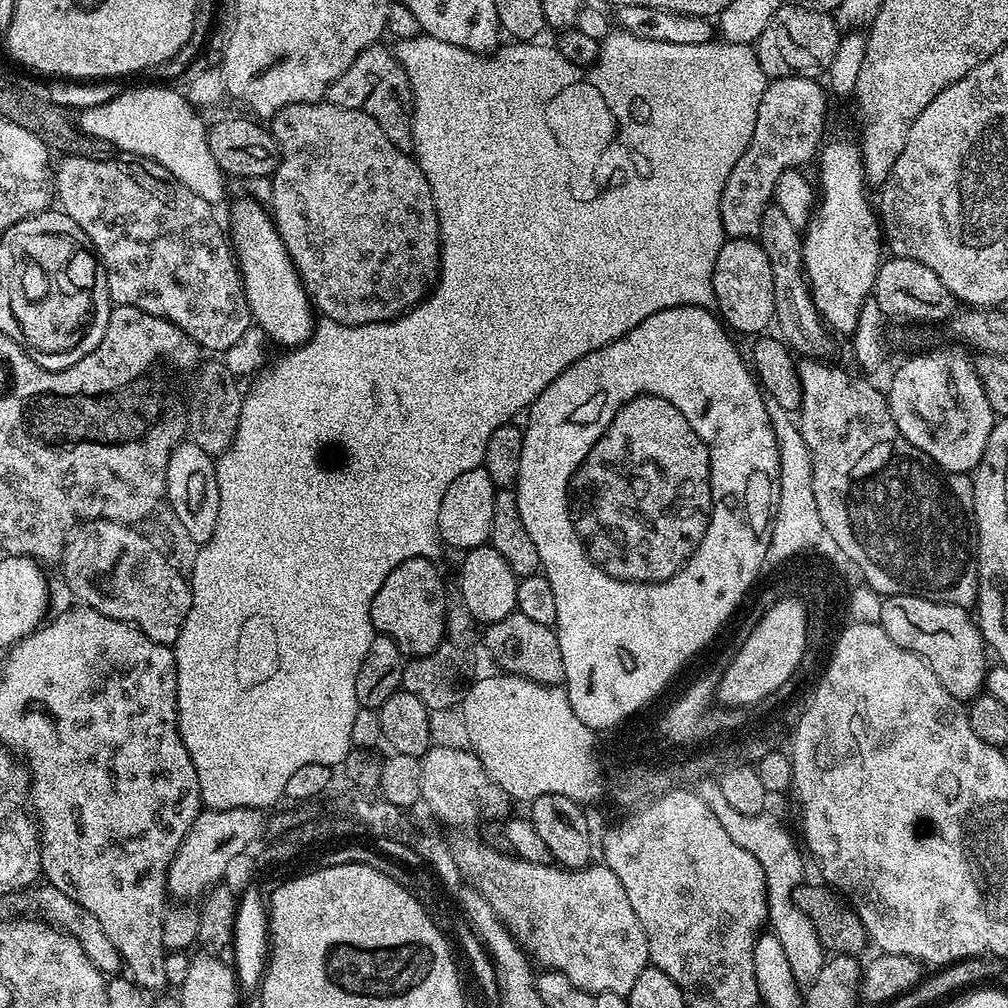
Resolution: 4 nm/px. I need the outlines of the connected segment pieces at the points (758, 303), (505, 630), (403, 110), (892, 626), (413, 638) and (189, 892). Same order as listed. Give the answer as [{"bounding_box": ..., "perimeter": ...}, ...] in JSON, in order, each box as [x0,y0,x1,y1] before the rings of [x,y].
[{"bounding_box":[712,239,776,336],"perimeter":[[[727,239],[715,259],[712,281],[717,313],[731,331],[756,336],[769,329],[776,312],[773,271],[757,239]]]},{"bounding_box":[482,611,564,685],"perimeter":[[[515,611],[498,622],[487,625],[482,632],[482,644],[488,647],[490,655],[496,659],[497,669],[509,676],[521,676],[535,684],[559,685],[564,679],[562,650],[552,628],[542,626],[542,622],[533,622],[526,614]]]},{"bounding_box":[327,43,412,150],"perimeter":[[[383,43],[371,44],[348,69],[328,88],[327,103],[340,108],[362,110],[370,114],[382,126],[386,138],[405,150],[412,147],[412,87],[406,78],[406,70],[391,51],[383,48]]]},{"bounding_box":[879,596,990,702],"perimeter":[[[886,596],[882,599],[879,623],[902,650],[924,657],[930,670],[938,674],[938,682],[942,682],[956,700],[970,702],[981,695],[990,660],[984,657],[984,636],[969,609],[917,596]]]},{"bounding_box":[370,556,446,658],"perimeter":[[[427,556],[402,562],[390,570],[390,578],[382,582],[382,590],[374,594],[370,610],[373,628],[377,633],[391,636],[398,650],[408,658],[429,656],[444,643],[446,580],[432,564],[435,563]]]},{"bounding_box":[168,808,266,902],"perimeter":[[[259,808],[201,810],[198,818],[194,818],[186,838],[182,838],[182,846],[178,846],[168,867],[168,896],[176,899],[176,902],[192,902],[188,900],[195,901],[203,897],[209,888],[215,888],[223,881],[226,866],[243,857],[246,853],[244,851],[259,838],[260,831],[266,828],[264,816],[265,813]]]}]

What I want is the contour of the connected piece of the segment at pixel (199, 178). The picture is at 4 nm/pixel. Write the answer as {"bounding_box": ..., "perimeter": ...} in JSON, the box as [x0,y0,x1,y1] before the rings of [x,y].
{"bounding_box":[78,85,226,205],"perimeter":[[[153,85],[125,89],[108,103],[83,109],[78,116],[80,130],[110,142],[113,149],[124,151],[121,153],[155,161],[196,196],[210,205],[219,205],[226,178],[210,151],[207,123],[175,87]]]}

